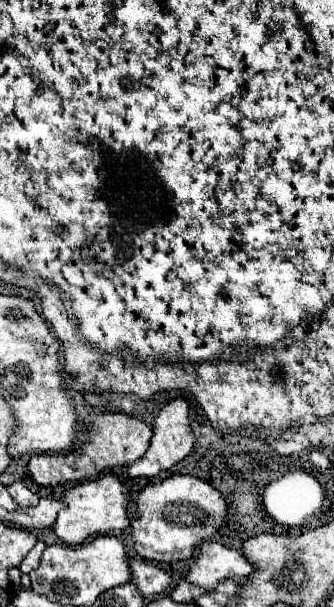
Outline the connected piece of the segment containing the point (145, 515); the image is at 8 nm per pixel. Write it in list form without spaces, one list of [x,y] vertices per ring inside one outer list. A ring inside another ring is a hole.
[[[172,475],[160,483],[148,485],[144,491],[138,493],[134,503],[130,505],[130,523],[132,523],[132,539],[134,539],[134,549],[138,551],[140,557],[152,559],[152,561],[184,561],[192,559],[196,549],[200,547],[202,541],[212,539],[214,531],[218,531],[226,523],[226,501],[222,493],[215,489],[210,483],[190,475]]]

